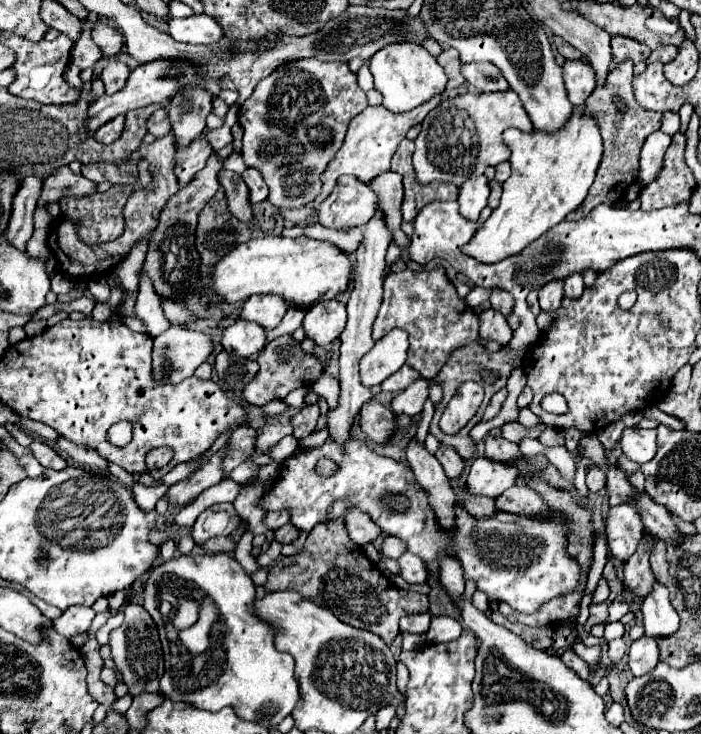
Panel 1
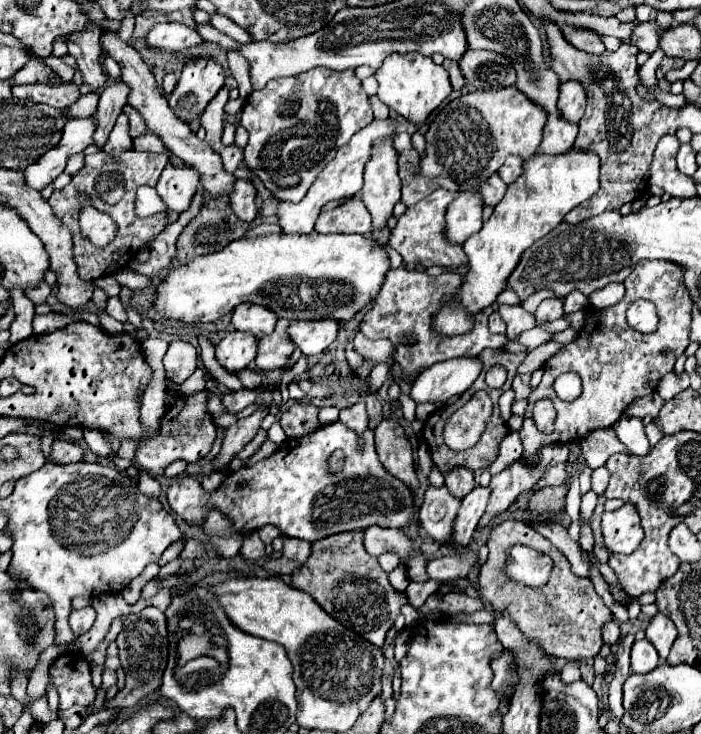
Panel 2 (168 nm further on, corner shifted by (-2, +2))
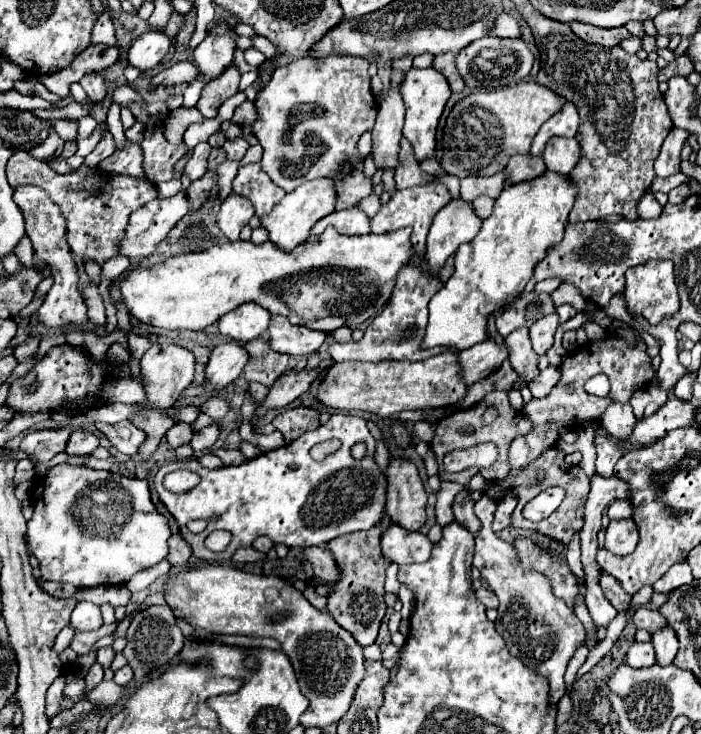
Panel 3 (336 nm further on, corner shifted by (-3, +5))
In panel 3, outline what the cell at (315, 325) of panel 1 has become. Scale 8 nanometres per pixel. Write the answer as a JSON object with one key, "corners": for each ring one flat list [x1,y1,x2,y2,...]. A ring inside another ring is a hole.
{"corners":[[284,316,270,320,270,346,290,356,312,356,326,340,326,332,310,330,308,326,296,326]]}

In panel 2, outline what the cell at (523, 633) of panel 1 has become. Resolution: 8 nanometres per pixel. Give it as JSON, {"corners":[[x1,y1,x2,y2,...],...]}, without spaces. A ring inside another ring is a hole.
{"corners":[[505,521,497,525,489,535,489,559,479,571,479,589,481,599,491,605,495,611,507,611,511,619,521,627,521,631,527,637,539,639,541,647,553,655,563,659,593,659,599,655,601,649,601,625,607,623,613,613,603,603,603,599,597,595,593,583,589,579,579,579,571,573,567,557,559,553,543,535,539,535,533,527,521,523,521,521],[513,545,525,545,535,551,541,551,553,559,553,569,547,585,539,589,531,589,525,585,519,585,517,581,511,581,505,577,505,559,509,553,509,547]]}

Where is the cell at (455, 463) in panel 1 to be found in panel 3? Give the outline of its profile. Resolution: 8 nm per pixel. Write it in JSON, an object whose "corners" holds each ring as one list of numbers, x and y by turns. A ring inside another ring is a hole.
{"corners":[[470,490,458,492,456,498,454,498,454,504,452,504,452,510,454,510,454,518,462,526,468,526,468,530,472,534,476,534,476,530,480,528,480,522,478,522,476,514,474,514,474,500,470,496,472,496]]}

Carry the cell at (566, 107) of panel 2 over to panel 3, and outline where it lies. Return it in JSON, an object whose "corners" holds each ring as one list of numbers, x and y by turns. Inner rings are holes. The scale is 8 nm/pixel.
{"corners":[[566,100,562,110,556,112,552,118,548,118,548,122,544,122,544,126,540,128,540,132,534,138,534,144,532,144,530,152,540,156,544,146,546,146,546,142,552,136,568,136,568,138,572,138,578,132,578,124,580,124,580,118,578,118,576,104]]}

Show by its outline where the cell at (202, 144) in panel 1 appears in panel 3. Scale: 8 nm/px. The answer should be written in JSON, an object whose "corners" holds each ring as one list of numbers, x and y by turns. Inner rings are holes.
{"corners":[[180,190,176,196,170,198,154,198,148,204,144,204,140,210,132,212,130,216,130,224,126,228,126,236,124,242,120,242,120,254,130,256,130,260,136,258,146,258,156,250,156,244,166,238,168,230,172,230,172,226,190,210,190,200,186,196,184,190]]}

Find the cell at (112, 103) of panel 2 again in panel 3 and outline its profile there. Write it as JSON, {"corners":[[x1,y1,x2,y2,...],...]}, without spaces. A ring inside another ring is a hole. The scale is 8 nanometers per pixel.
{"corners":[[104,130,104,132,102,132,102,140,100,140,98,146,86,156,84,164,86,164,86,166,98,166,98,164,100,164,106,156,110,156,114,150,116,150,114,138,112,138,110,130]]}

